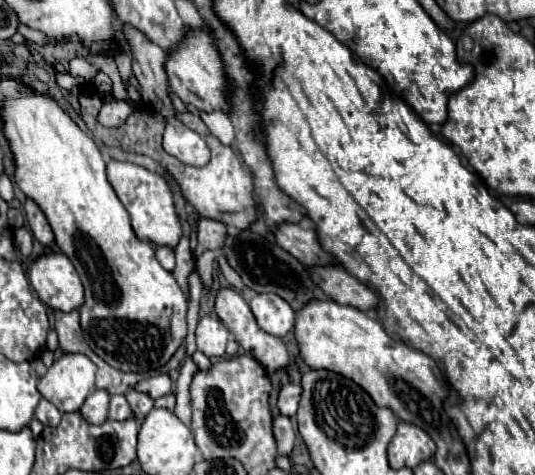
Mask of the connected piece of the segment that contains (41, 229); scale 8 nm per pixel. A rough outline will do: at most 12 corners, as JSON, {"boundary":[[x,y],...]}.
{"boundary":[[26,200],[26,218],[40,244],[52,244],[54,232],[34,200]]}

